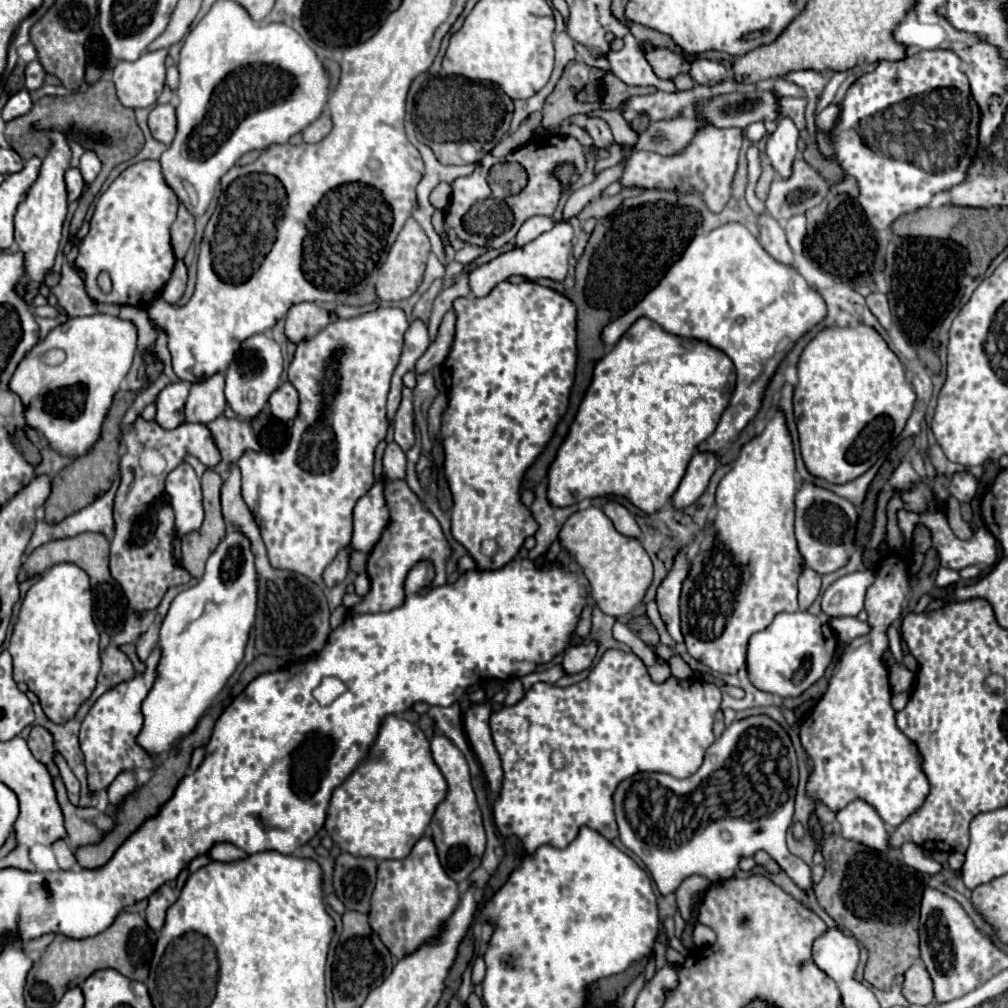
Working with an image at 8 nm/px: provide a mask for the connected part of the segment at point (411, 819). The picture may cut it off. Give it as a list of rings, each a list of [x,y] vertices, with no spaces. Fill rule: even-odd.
[[[390,714],[384,718],[380,734],[370,746],[364,762],[360,762],[360,766],[348,776],[348,780],[332,792],[332,802],[328,806],[324,828],[332,836],[334,844],[338,844],[340,850],[344,852],[356,856],[372,856],[378,860],[406,858],[412,846],[422,838],[424,828],[430,824],[436,806],[444,798],[446,798],[446,780],[436,762],[432,760],[430,742],[426,740],[424,732],[416,724],[396,714]]]

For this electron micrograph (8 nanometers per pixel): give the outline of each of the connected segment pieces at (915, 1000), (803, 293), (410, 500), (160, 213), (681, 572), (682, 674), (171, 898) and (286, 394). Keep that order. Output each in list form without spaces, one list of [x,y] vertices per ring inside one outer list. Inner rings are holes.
[[[916,960],[906,972],[904,972],[904,984],[902,984],[902,996],[910,1004],[930,1004],[934,1000],[932,992],[932,980],[928,972],[924,970],[924,964]]]
[[[724,224],[708,234],[694,236],[682,258],[672,264],[660,284],[646,294],[648,298],[648,318],[658,322],[664,330],[670,330],[676,336],[706,340],[714,348],[720,348],[730,356],[736,366],[738,382],[732,394],[728,408],[724,410],[718,428],[712,436],[708,436],[698,450],[718,452],[724,448],[744,426],[756,416],[762,406],[764,390],[770,384],[778,364],[786,358],[786,354],[794,348],[794,344],[808,334],[816,324],[826,318],[826,302],[822,296],[802,278],[798,268],[782,264],[774,260],[760,242],[748,232],[742,224]]]
[[[392,480],[384,484],[384,500],[390,510],[390,522],[384,528],[378,544],[372,548],[366,570],[370,578],[370,592],[350,608],[352,614],[366,612],[388,612],[404,604],[404,578],[410,568],[420,560],[436,562],[436,574],[440,576],[440,584],[446,582],[444,562],[450,558],[452,548],[448,540],[444,540],[444,532],[432,512],[424,506],[424,502],[408,488],[406,480]]]
[[[142,160],[132,166],[128,166],[110,186],[108,190],[98,198],[94,216],[90,220],[90,232],[80,244],[80,252],[76,258],[76,266],[86,272],[86,290],[92,300],[96,302],[114,302],[122,306],[138,306],[146,308],[150,302],[160,294],[164,284],[170,280],[172,268],[174,268],[174,252],[170,244],[170,226],[176,218],[178,210],[178,198],[164,182],[160,164],[156,160]],[[100,272],[108,272],[112,278],[112,292],[106,294],[98,288],[96,276]]]
[[[684,554],[676,556],[674,568],[668,572],[664,582],[658,588],[656,604],[660,610],[660,616],[668,628],[668,634],[672,636],[674,642],[682,642],[682,632],[680,632],[680,588],[682,580],[686,578],[688,572],[688,560]]]
[[[674,654],[670,660],[668,660],[668,666],[670,666],[670,670],[672,670],[672,674],[676,676],[676,678],[688,678],[690,674],[692,674],[692,670],[690,670],[690,666],[682,660],[682,656],[678,656],[678,654]]]
[[[164,884],[160,886],[150,898],[148,898],[148,908],[146,908],[146,922],[148,926],[158,932],[162,926],[164,926],[164,916],[166,916],[166,910],[176,902],[176,894],[174,890]]]
[[[290,382],[280,384],[280,388],[276,388],[270,394],[270,412],[280,418],[280,420],[292,420],[298,414],[298,392]]]

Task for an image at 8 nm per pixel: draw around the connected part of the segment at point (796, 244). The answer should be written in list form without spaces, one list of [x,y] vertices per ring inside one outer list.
[[[802,214],[792,216],[786,222],[786,238],[788,238],[788,244],[794,252],[802,252],[804,238],[806,238],[806,218]]]

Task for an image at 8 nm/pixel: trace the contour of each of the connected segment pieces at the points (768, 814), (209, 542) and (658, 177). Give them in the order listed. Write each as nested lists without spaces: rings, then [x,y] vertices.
[[[748,716],[744,720],[732,722],[722,732],[722,736],[708,748],[704,764],[690,778],[678,780],[670,774],[642,772],[620,782],[614,794],[614,810],[620,828],[620,840],[626,848],[630,848],[636,856],[642,858],[662,896],[674,892],[680,882],[692,874],[704,876],[714,884],[730,880],[738,868],[738,862],[742,858],[754,856],[758,850],[766,850],[798,888],[810,890],[810,868],[798,856],[792,856],[786,848],[786,826],[792,824],[796,786],[798,764],[790,736],[770,716]]]
[[[206,470],[202,474],[202,494],[204,494],[204,522],[198,532],[182,538],[182,564],[194,576],[202,578],[204,564],[208,556],[216,550],[216,546],[224,540],[226,522],[220,510],[220,488],[222,478],[214,470]]]
[[[704,124],[702,130],[694,134],[690,144],[684,151],[674,156],[658,156],[654,152],[630,152],[630,148],[612,144],[610,156],[606,160],[596,162],[596,172],[602,172],[604,168],[610,168],[618,162],[626,160],[624,174],[620,182],[624,186],[638,186],[638,188],[658,188],[658,190],[672,190],[676,194],[680,192],[696,192],[702,194],[708,208],[712,212],[720,212],[724,204],[730,198],[732,192],[732,180],[738,166],[738,152],[742,146],[742,130],[740,128],[716,128],[712,124]]]

